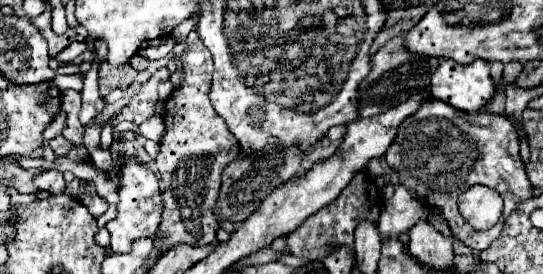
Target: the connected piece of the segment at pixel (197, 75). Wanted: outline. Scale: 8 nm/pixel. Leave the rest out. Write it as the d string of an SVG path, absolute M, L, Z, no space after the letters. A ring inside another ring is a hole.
M199 42L191 45L181 59L186 80L174 90L174 96L166 100L166 134L160 140L160 152L156 156L156 170L164 182L164 212L158 232L164 236L160 244L164 252L180 242L204 246L216 238L218 226L216 216L212 216L212 206L220 192L220 176L224 168L240 156L240 144L228 130L226 122L216 116L212 102L208 100L214 70L210 52Z

